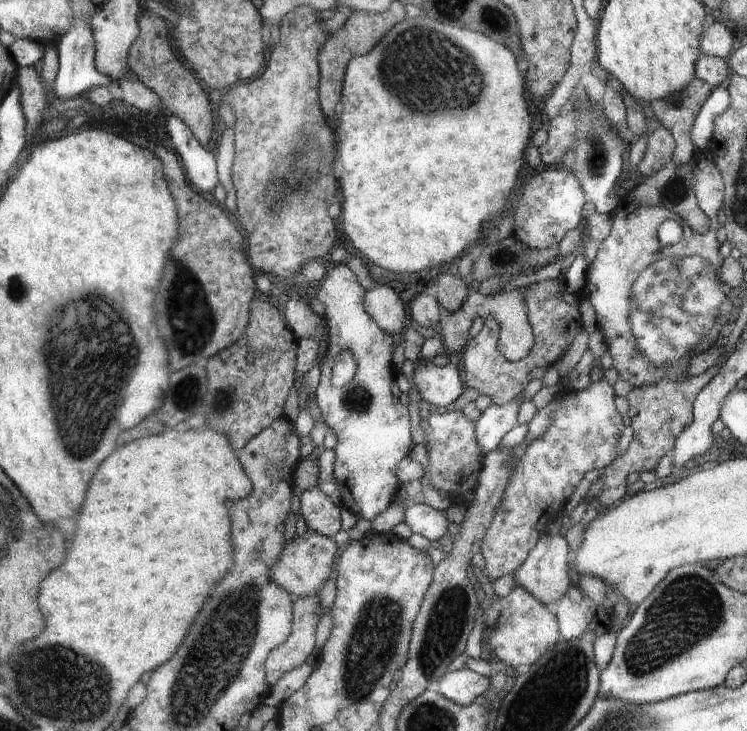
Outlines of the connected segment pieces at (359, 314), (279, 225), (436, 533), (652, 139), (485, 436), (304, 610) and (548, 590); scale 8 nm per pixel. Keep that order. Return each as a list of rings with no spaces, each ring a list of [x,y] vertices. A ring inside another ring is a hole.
[[[344,261],[330,266],[323,281],[316,299],[323,303],[332,340],[329,340],[329,350],[320,368],[321,378],[315,399],[324,422],[337,437],[331,471],[333,481],[344,492],[342,505],[358,519],[372,521],[379,518],[397,496],[401,484],[397,470],[403,460],[409,458],[414,446],[411,442],[411,416],[409,408],[395,398],[391,390],[395,384],[391,361],[395,350],[393,336],[369,316],[365,308],[365,288]],[[343,350],[351,350],[355,355],[357,372],[347,386],[337,388],[333,384],[331,366],[334,355]]]
[[[299,6],[297,10],[289,12],[279,27],[279,42],[270,48],[268,51],[268,65],[264,73],[248,84],[234,85],[222,93],[222,104],[229,104],[232,112],[236,117],[234,124],[235,140],[236,140],[236,155],[232,170],[232,179],[236,188],[236,203],[237,213],[235,218],[238,219],[239,226],[246,232],[247,250],[249,261],[254,266],[255,270],[263,272],[265,275],[273,274],[281,278],[293,278],[300,275],[302,268],[312,260],[325,260],[329,256],[331,250],[335,249],[335,238],[337,238],[337,230],[335,230],[335,220],[327,213],[329,205],[334,203],[337,190],[339,190],[339,182],[335,176],[335,164],[333,164],[333,132],[327,124],[327,118],[319,106],[320,101],[320,86],[321,86],[321,68],[320,68],[320,50],[323,50],[327,40],[331,38],[331,33],[321,28],[321,22],[329,16],[329,13],[313,10],[309,6]]]
[[[409,503],[405,509],[405,520],[408,528],[415,534],[425,536],[429,541],[437,542],[445,538],[447,528],[451,522],[447,519],[446,512],[432,508],[424,503]]]
[[[658,127],[653,130],[645,145],[643,161],[640,161],[635,170],[643,177],[657,172],[657,169],[670,160],[671,151],[675,146],[675,137],[668,130]]]
[[[519,395],[511,404],[491,404],[482,412],[481,418],[476,422],[476,429],[477,442],[483,456],[495,452],[505,435],[517,424],[521,400],[523,396]]]
[[[320,595],[295,599],[292,634],[289,635],[285,644],[281,644],[269,655],[266,663],[270,689],[287,672],[305,664],[309,656],[316,651],[317,628],[322,616],[323,606],[321,606]]]
[[[562,516],[553,524],[548,524],[546,533],[539,539],[537,546],[529,553],[528,559],[521,564],[521,568],[517,568],[515,574],[515,587],[521,586],[525,588],[529,594],[533,594],[541,604],[551,607],[557,600],[561,600],[563,596],[567,596],[569,586],[575,584],[574,577],[571,574],[571,550],[569,550],[569,542],[566,535],[561,534],[563,528]]]

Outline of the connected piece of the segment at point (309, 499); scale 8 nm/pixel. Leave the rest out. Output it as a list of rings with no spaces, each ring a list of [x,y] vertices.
[[[318,487],[307,490],[299,500],[301,516],[308,530],[329,538],[341,532],[341,506],[337,506]]]

